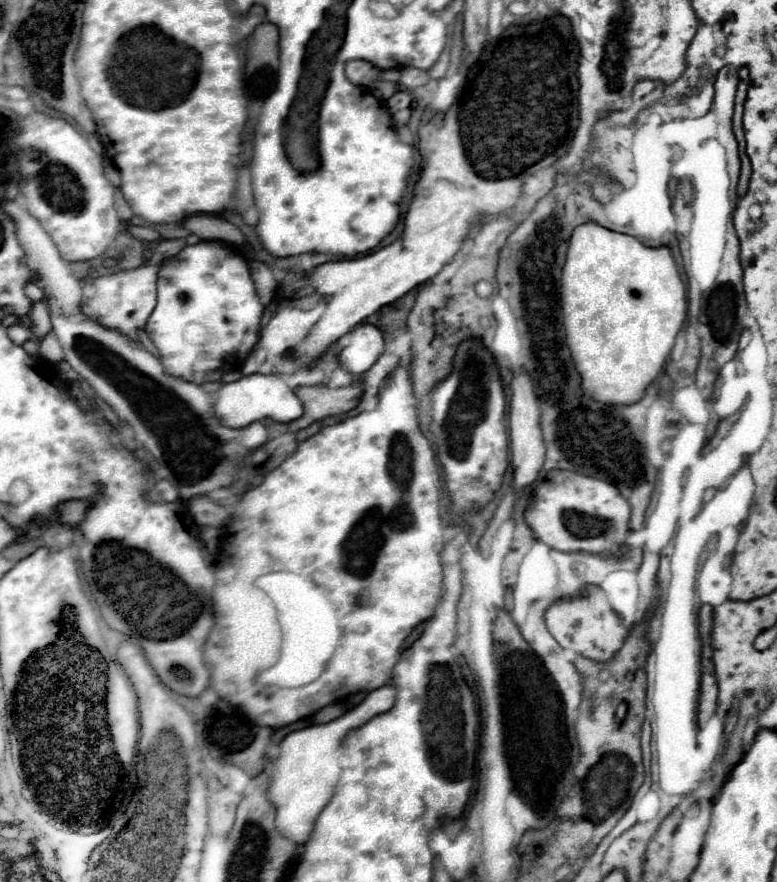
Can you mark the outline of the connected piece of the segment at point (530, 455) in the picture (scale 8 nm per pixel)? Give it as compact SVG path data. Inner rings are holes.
M525 371L513 375L511 381L511 405L509 405L509 427L511 427L511 465L513 465L513 489L523 491L533 485L545 461L545 445L539 427L539 403L533 395L533 383Z

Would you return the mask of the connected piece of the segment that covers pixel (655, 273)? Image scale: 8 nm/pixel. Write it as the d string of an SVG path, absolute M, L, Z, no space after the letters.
M583 223L573 231L563 267L563 325L565 339L571 349L577 371L583 377L585 391L601 403L635 403L643 397L645 389L659 375L675 337L683 327L687 315L685 285L679 277L673 255L667 247L645 247L637 239L621 233L613 233L595 223Z

